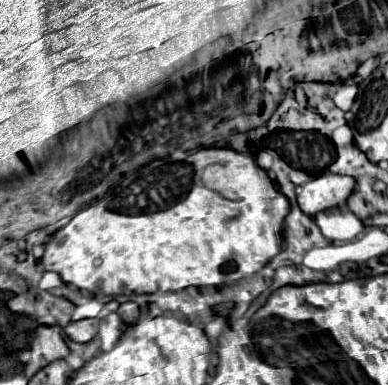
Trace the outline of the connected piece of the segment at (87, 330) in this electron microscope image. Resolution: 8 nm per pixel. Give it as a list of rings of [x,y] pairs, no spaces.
[[[80,319],[80,321],[72,321],[64,327],[66,335],[72,341],[78,343],[88,343],[94,339],[94,335],[98,333],[98,319]]]

